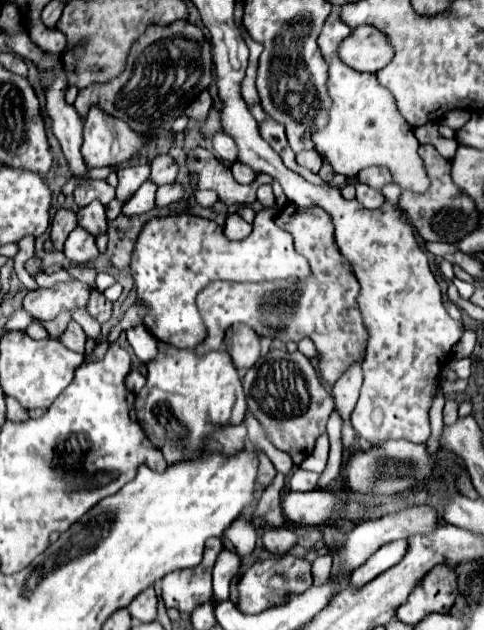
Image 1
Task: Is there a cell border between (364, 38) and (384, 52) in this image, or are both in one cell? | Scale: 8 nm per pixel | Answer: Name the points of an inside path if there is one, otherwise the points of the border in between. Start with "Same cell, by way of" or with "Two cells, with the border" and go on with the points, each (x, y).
Same cell, by way of (371, 51)

